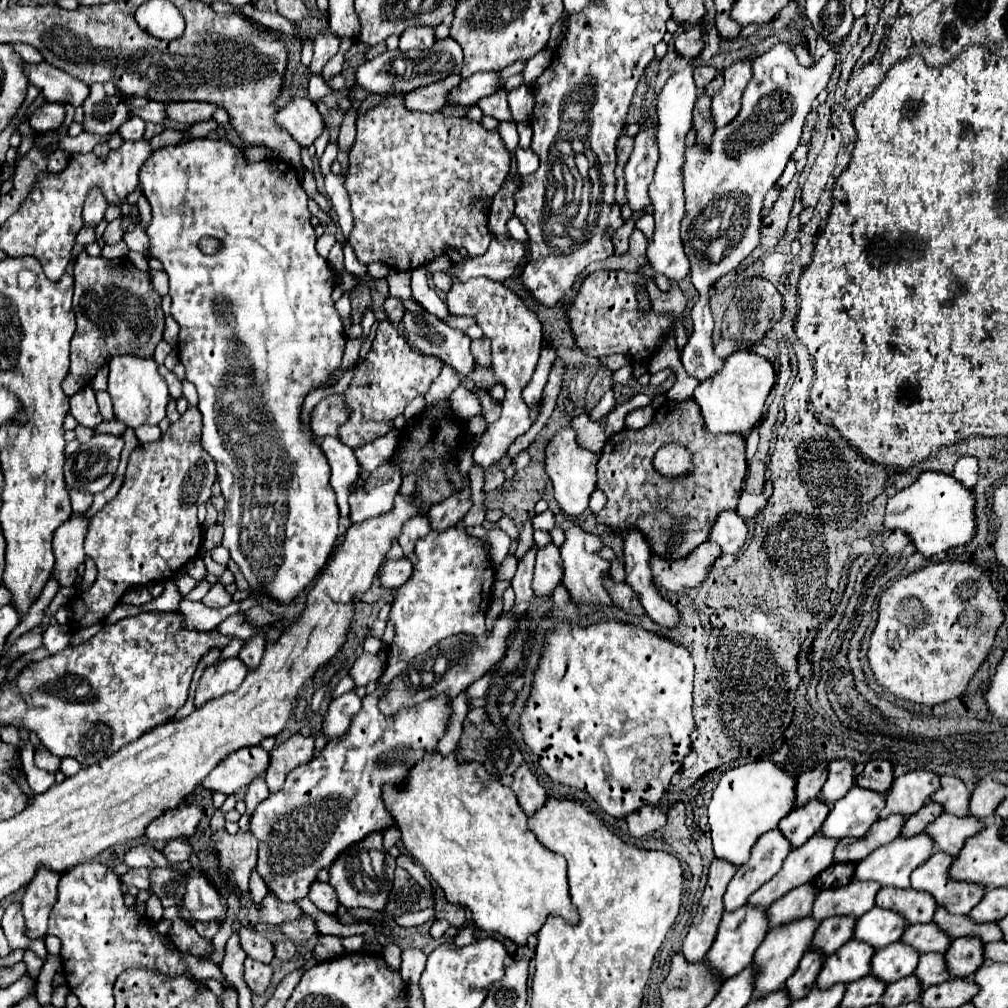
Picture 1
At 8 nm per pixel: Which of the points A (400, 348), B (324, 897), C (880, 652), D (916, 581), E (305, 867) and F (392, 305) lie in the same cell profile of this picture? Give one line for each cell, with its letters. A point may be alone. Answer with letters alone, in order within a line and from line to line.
A
B
C D
E
F

